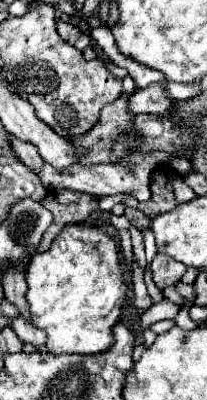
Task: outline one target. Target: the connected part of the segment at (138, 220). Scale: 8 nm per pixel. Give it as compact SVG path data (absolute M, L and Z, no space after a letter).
M127 208L127 210L125 210L125 218L127 218L137 230L149 228L149 218L147 218L143 212L139 212L137 208Z

